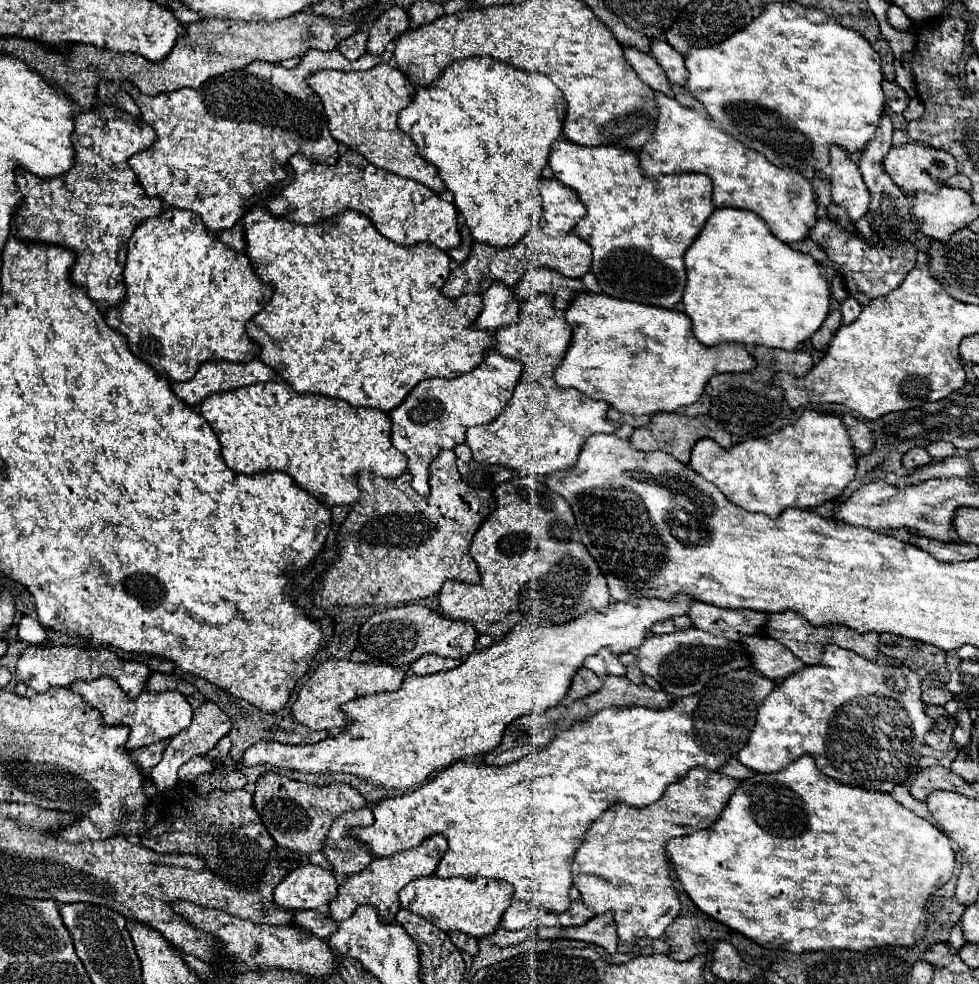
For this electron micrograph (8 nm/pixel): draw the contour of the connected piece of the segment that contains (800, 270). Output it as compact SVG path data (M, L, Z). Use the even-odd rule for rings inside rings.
M716 209L706 221L702 233L686 251L684 261L688 281L682 303L686 315L692 319L696 339L708 347L720 343L740 343L796 351L828 317L830 287L826 269L814 257L794 251L774 237L764 221L752 211Z

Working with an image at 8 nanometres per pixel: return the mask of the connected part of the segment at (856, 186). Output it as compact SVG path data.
M832 145L830 149L830 193L832 201L838 207L844 207L850 215L850 221L858 221L870 205L870 193L868 187L862 181L862 175L858 171L858 165L854 159L840 147Z

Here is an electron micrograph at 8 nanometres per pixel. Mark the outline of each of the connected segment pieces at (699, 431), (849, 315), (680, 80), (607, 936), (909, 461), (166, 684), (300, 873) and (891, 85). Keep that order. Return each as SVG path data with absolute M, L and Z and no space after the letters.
M656 413L652 415L650 419L650 425L648 427L640 427L640 429L634 429L632 437L630 437L630 443L634 449L638 451L666 451L670 455L674 455L678 461L682 463L688 463L690 461L690 451L694 447L694 443L698 439L704 439L704 437L710 437L710 439L716 439L716 443L720 443L722 447L730 447L732 441L730 441L730 435L726 431L726 435L722 433L720 435L720 429L718 429L718 423L706 415L698 415L698 417L688 417L684 413Z
M848 297L842 303L842 307L840 307L840 313L844 317L844 323L852 323L860 315L860 311L862 311L862 307L860 307L860 303L854 297Z
M656 39L650 43L650 55L660 63L670 83L684 85L684 81L688 79L688 71L684 67L684 57L678 51L674 51L666 41Z
M596 915L588 923L580 927L548 927L548 929L538 929L538 939L576 939L576 941L586 941L600 945L608 949L608 953L616 951L618 945L618 935L616 935L616 925L612 915Z
M910 449L906 455L904 455L904 459L902 459L902 465L908 469L908 471L912 471L912 469L918 469L918 467L922 467L922 465L928 465L932 461L932 457L930 457L930 453L926 451L926 449Z
M152 673L152 677L146 683L148 691L168 691L168 689L176 689L182 681L170 677L170 675L162 675L162 673Z
M308 863L288 873L274 887L274 903L292 911L318 909L334 899L336 889L338 883L334 885L334 873Z
M882 81L882 91L886 97L886 107L894 113L902 113L908 107L908 95L896 81Z

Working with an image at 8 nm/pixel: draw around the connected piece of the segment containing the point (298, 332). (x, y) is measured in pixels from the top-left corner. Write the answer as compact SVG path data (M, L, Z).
M254 203L252 207L246 209L242 223L244 223L244 235L246 235L244 253L248 255L258 279L272 287L272 301L256 317L252 317L248 321L246 331L248 331L248 337L256 343L256 347L260 347L258 357L266 365L276 369L276 373L288 385L292 385L292 389L296 389L298 393L320 393L320 395L344 399L354 407L376 407L376 409L388 413L390 409L398 407L420 381L432 379L432 377L452 379L456 375L464 375L464 373L472 371L482 361L482 355L486 349L494 347L490 331L472 331L470 329L470 325L476 321L476 317L482 311L482 297L480 295L464 295L460 299L448 299L440 293L444 281L448 279L450 257L430 243L414 243L410 247L396 245L394 241L386 239L364 213L352 211L352 209L338 213L338 215L334 215L322 223L316 223L316 225L300 225L300 223L288 221L284 217L272 215L264 203Z

